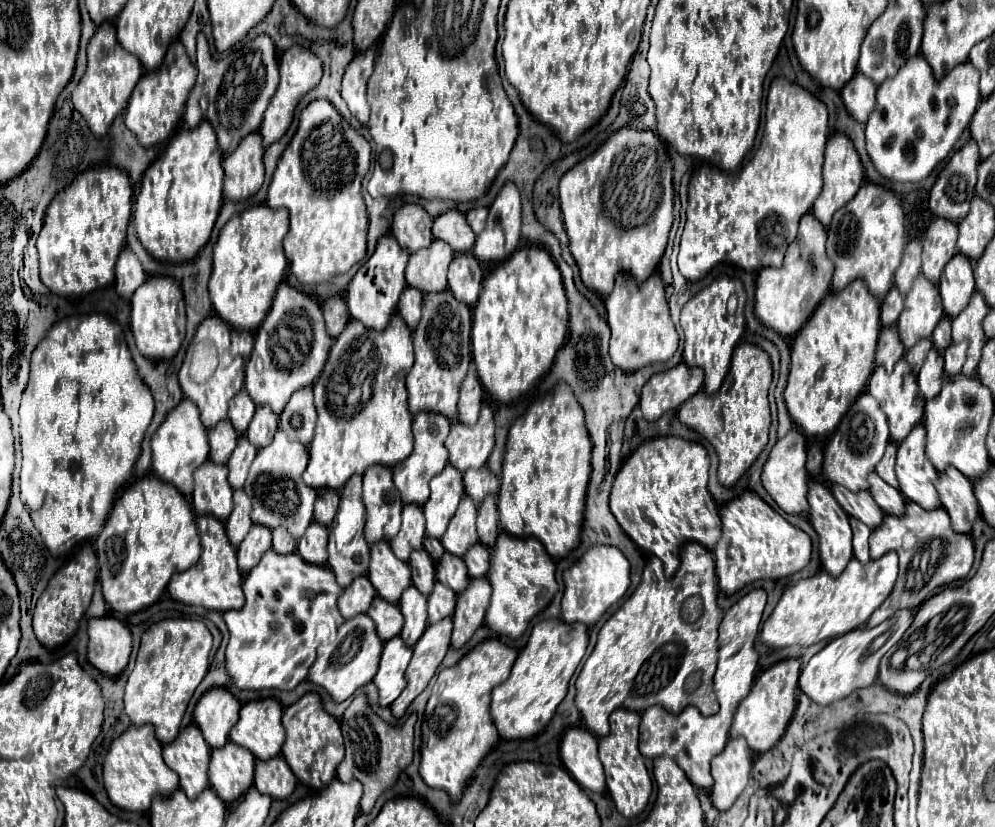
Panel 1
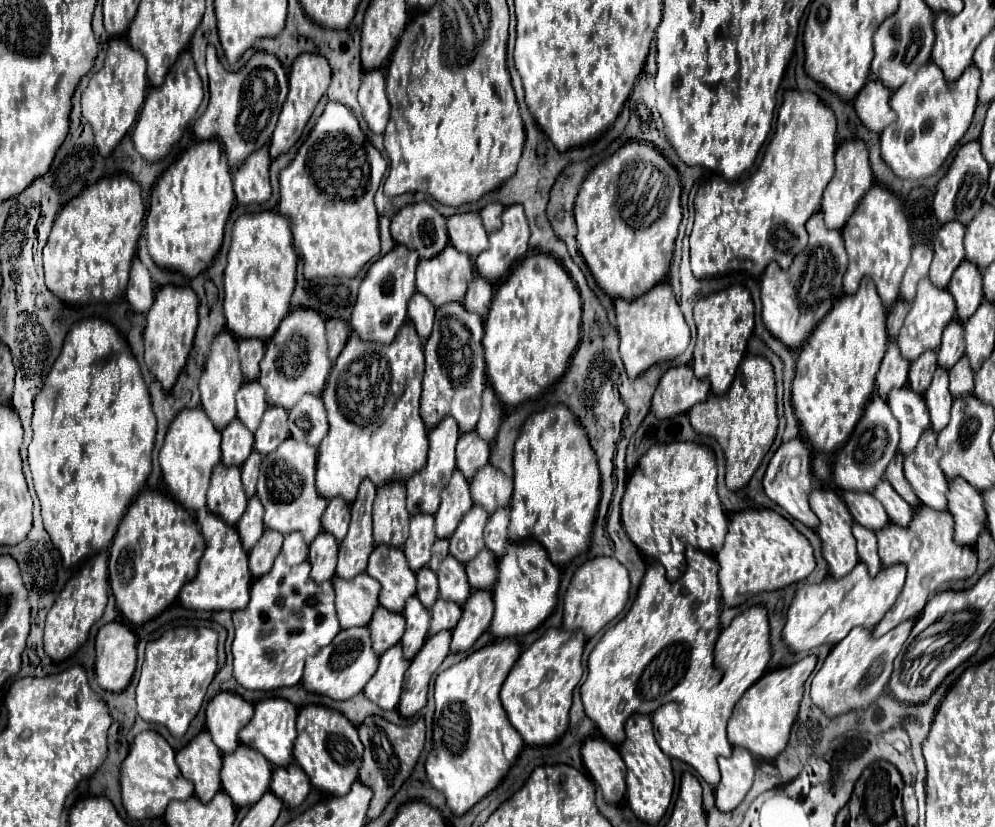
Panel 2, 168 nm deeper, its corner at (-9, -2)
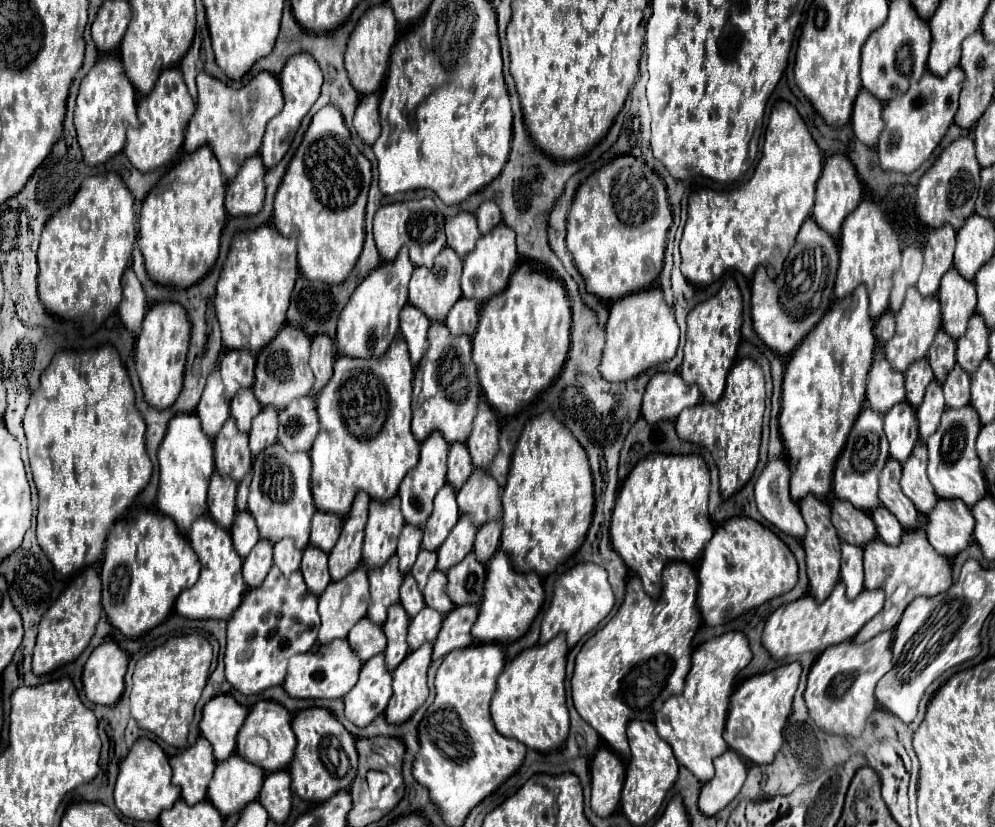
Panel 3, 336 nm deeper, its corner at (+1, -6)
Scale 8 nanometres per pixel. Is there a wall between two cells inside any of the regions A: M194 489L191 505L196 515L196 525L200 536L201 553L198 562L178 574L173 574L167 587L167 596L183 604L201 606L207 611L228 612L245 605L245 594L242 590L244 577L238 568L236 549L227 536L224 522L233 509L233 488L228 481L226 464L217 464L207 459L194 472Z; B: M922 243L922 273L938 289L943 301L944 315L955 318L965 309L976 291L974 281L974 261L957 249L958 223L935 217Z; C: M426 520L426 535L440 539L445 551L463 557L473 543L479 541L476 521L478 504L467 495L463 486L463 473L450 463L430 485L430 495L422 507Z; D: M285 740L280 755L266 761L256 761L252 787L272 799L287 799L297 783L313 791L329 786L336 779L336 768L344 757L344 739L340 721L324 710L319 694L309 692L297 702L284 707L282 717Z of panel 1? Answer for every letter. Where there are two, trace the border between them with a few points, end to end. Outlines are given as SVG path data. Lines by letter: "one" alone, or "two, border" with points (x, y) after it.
A: two, border (197, 518), (200, 515), (211, 514), (223, 522)
B: two, border (958, 251), (945, 264), (939, 276), (938, 284)
C: two, border (466, 493), (458, 501), (454, 514), (448, 521), (440, 539)
D: two, border (281, 754), (281, 757), (298, 782)

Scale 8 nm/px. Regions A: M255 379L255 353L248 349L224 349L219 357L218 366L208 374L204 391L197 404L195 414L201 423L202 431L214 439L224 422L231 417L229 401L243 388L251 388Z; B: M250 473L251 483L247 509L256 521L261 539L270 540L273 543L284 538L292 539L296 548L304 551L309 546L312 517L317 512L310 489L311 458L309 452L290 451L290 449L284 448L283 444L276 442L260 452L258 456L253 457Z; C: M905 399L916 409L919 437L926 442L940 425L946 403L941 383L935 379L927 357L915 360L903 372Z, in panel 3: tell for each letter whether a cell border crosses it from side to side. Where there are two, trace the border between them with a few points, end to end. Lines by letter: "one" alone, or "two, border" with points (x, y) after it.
A: two, border (218, 366), (224, 386), (224, 397), (228, 401)
B: one
C: two, border (934, 379), (926, 386), (923, 398), (917, 409)

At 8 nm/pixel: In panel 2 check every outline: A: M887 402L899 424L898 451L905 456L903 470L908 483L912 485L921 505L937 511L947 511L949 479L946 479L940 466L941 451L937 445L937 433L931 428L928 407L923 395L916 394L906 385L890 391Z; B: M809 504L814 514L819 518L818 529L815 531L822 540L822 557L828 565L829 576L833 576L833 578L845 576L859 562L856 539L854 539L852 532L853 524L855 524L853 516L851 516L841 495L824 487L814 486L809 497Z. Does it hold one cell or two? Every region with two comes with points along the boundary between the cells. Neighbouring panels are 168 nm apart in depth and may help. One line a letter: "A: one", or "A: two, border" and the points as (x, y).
A: two, border (930, 428), (928, 427), (919, 436), (915, 449), (905, 457)
B: one

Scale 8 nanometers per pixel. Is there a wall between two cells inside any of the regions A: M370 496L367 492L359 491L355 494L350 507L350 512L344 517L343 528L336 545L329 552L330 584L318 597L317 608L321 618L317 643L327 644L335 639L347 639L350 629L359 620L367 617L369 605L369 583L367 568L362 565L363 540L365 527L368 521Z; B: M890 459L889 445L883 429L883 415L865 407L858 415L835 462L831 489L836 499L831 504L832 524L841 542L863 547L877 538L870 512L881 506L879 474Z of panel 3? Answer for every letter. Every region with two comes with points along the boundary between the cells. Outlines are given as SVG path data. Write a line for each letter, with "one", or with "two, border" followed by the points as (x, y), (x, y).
A: two, border (361, 565), (340, 579), (331, 581)
B: two, border (836, 498), (845, 499), (854, 506), (869, 512)

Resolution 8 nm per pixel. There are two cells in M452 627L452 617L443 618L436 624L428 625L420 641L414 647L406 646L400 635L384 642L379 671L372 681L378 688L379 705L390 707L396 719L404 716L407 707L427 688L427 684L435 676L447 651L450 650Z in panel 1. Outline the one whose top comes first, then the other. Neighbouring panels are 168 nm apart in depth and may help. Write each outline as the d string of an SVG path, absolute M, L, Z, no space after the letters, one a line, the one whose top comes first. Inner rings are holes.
M452 617L430 624L418 644L412 647L413 656L405 671L405 690L390 707L396 719L404 716L407 707L427 688L427 684L435 676L447 651L450 650L452 627Z
M400 635L384 642L379 671L372 680L378 688L379 705L391 707L392 702L404 692L405 671L412 656L412 647L406 646Z

